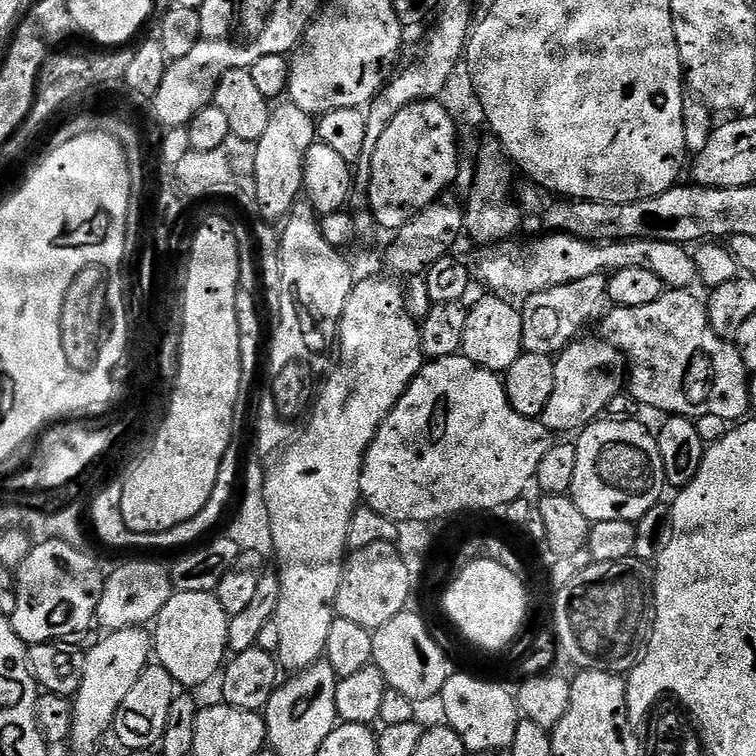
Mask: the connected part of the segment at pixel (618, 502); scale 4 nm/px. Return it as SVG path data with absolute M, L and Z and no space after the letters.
M597 419L575 441L578 467L574 469L572 500L592 524L641 520L666 492L662 454L655 435L636 420Z

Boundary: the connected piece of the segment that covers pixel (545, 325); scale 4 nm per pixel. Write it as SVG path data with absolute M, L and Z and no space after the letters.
M604 274L582 278L566 286L554 286L527 297L522 304L522 342L525 352L555 357L576 340L583 333L580 331L592 319L595 321L609 304L608 276Z

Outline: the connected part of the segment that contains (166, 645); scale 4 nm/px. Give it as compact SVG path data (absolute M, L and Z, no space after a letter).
M173 591L162 606L154 621L154 656L181 689L196 690L192 688L217 679L229 655L229 619L215 592Z

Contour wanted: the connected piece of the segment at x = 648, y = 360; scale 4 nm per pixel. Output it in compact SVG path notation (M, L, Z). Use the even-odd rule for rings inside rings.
M665 290L658 299L646 306L613 307L599 321L599 335L626 357L630 365L632 396L638 403L648 408L661 408L664 414L673 416L697 418L716 414L729 422L743 421L753 407L748 393L750 369L735 343L731 339L723 340L712 329L714 320L709 305L705 301L703 304L694 293L692 290Z

